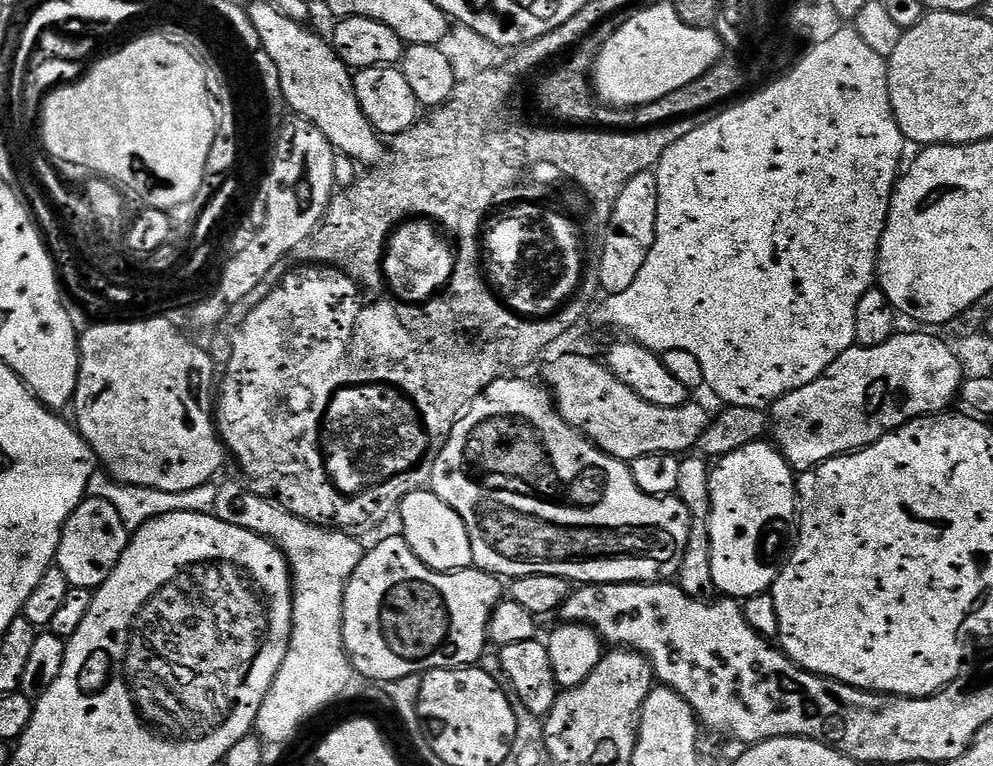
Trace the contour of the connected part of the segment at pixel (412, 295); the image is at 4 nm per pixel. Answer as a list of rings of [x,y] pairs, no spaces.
[[[428,215],[419,224],[424,233],[421,234],[420,245],[416,249],[412,249],[412,243],[416,240],[415,234],[408,226],[395,224],[382,246],[380,263],[387,291],[391,292],[392,298],[402,298],[402,302],[411,304],[421,304],[426,302],[426,298],[436,296],[438,290],[442,290],[442,286],[450,282],[455,266],[454,250],[442,222]]]

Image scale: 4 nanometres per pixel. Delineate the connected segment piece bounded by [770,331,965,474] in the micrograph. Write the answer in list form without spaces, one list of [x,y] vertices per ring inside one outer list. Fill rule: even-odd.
[[[927,331],[893,334],[882,346],[853,346],[814,382],[771,405],[770,420],[776,423],[774,443],[793,473],[808,472],[835,456],[869,448],[887,432],[919,416],[943,413],[944,407],[959,397],[964,381],[957,349]]]

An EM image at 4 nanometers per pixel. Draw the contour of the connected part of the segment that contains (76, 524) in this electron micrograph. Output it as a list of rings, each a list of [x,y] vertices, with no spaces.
[[[85,498],[64,523],[56,551],[55,567],[66,574],[66,582],[73,588],[101,588],[106,578],[110,578],[114,566],[118,566],[129,539],[128,528],[122,526],[122,518],[118,518],[118,510],[114,510],[110,502]]]

